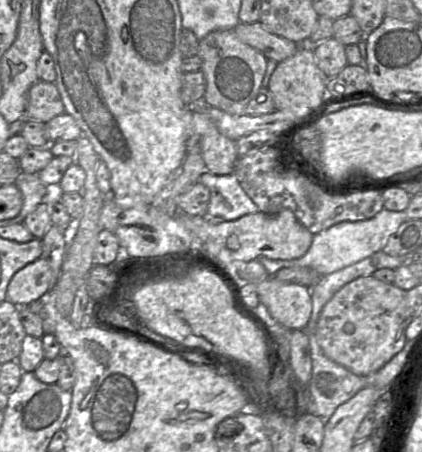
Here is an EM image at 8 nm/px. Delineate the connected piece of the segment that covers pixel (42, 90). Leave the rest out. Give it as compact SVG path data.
M39 80L30 88L26 118L47 123L63 113L65 113L65 107L54 82Z

